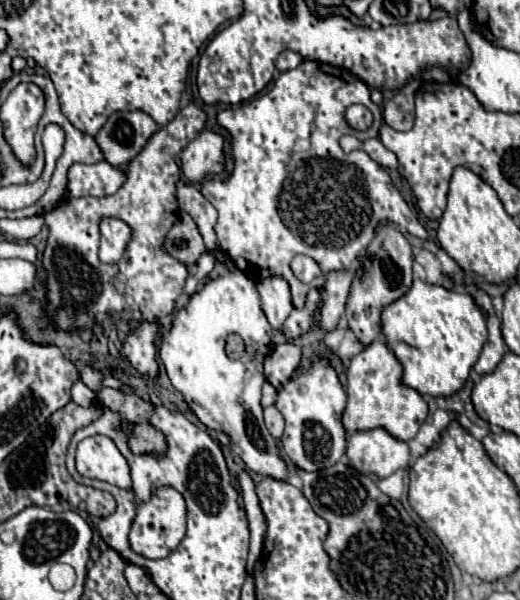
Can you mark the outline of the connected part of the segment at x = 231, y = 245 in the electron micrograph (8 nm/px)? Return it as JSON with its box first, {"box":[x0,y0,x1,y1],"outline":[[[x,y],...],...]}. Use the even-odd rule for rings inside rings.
{"box":[201,61,429,309],"outline":[[[303,61],[299,67],[281,71],[279,77],[273,81],[273,89],[265,95],[243,103],[239,107],[225,109],[217,115],[219,125],[223,125],[231,137],[233,137],[233,157],[235,157],[235,169],[229,175],[229,179],[219,181],[211,179],[201,185],[203,197],[217,209],[219,219],[215,225],[217,233],[217,245],[221,251],[228,255],[229,259],[245,273],[245,261],[251,265],[253,271],[259,275],[267,273],[271,277],[283,277],[291,285],[291,297],[293,307],[301,309],[305,305],[305,295],[311,287],[321,289],[327,281],[327,273],[331,271],[345,271],[353,265],[361,249],[365,249],[373,237],[373,229],[381,221],[389,221],[397,227],[407,225],[407,231],[423,241],[429,241],[429,233],[417,219],[417,215],[411,211],[403,195],[397,191],[397,187],[391,183],[391,177],[379,163],[375,163],[365,151],[351,151],[345,153],[339,145],[339,139],[343,135],[357,135],[359,141],[371,139],[379,135],[379,127],[383,123],[383,111],[379,105],[375,105],[367,93],[367,85],[353,77],[347,69],[333,67],[327,63],[317,61]],[[361,103],[371,113],[375,113],[375,121],[367,131],[355,131],[349,127],[345,119],[347,107]],[[281,191],[287,191],[287,205],[281,203]],[[283,215],[289,215],[289,223],[293,223],[293,229],[305,229],[305,241],[289,231],[285,225]],[[299,253],[305,253],[317,261],[321,267],[321,275],[313,279],[309,285],[295,279],[291,273],[291,259]]]}

